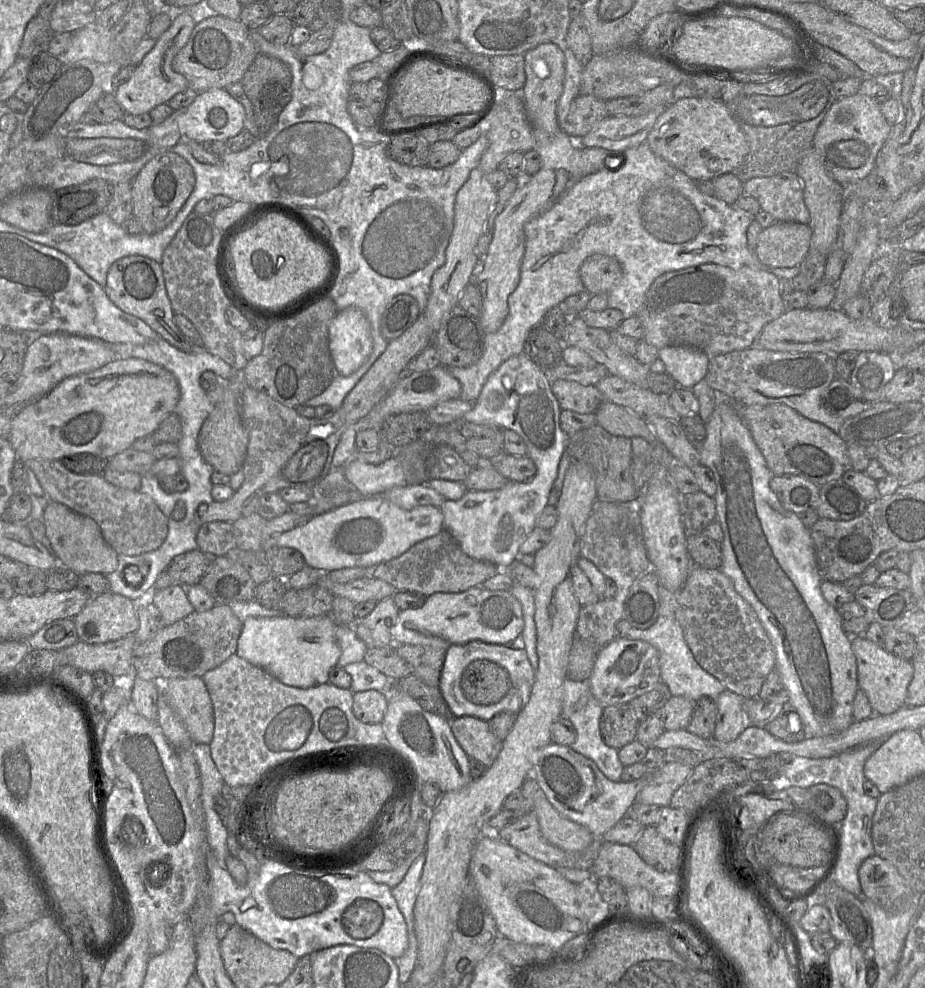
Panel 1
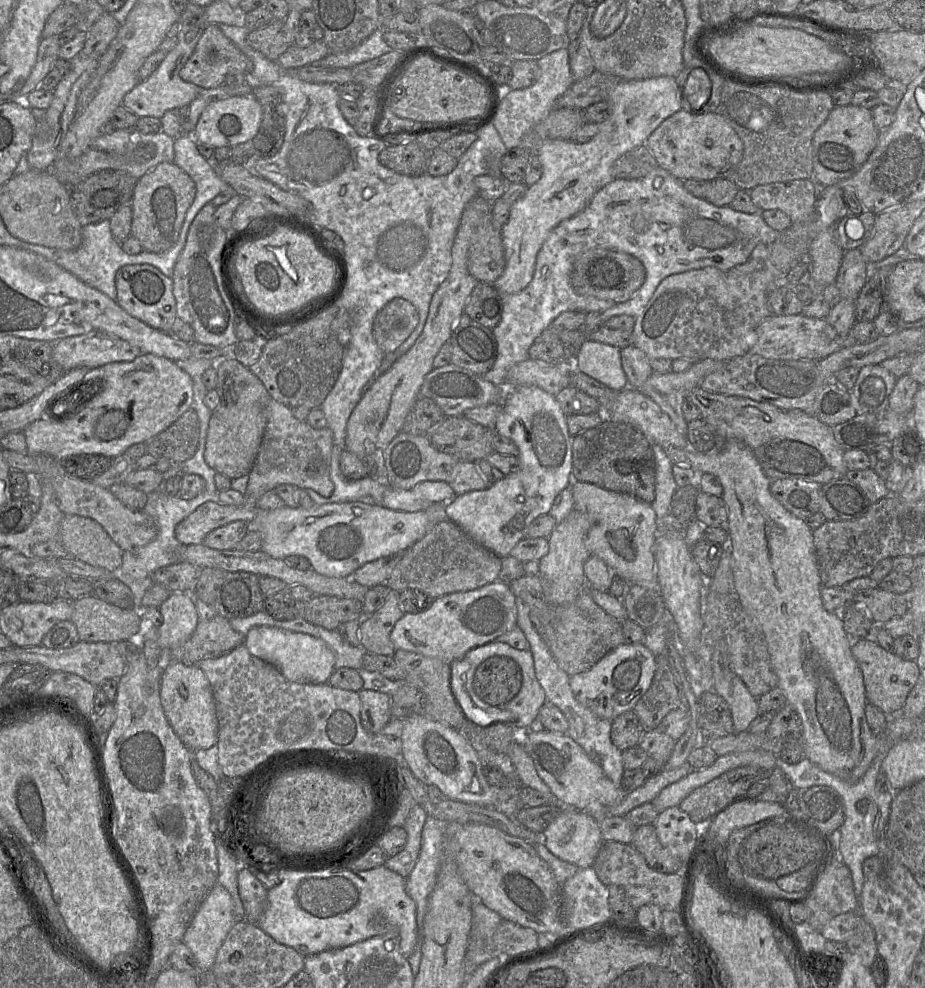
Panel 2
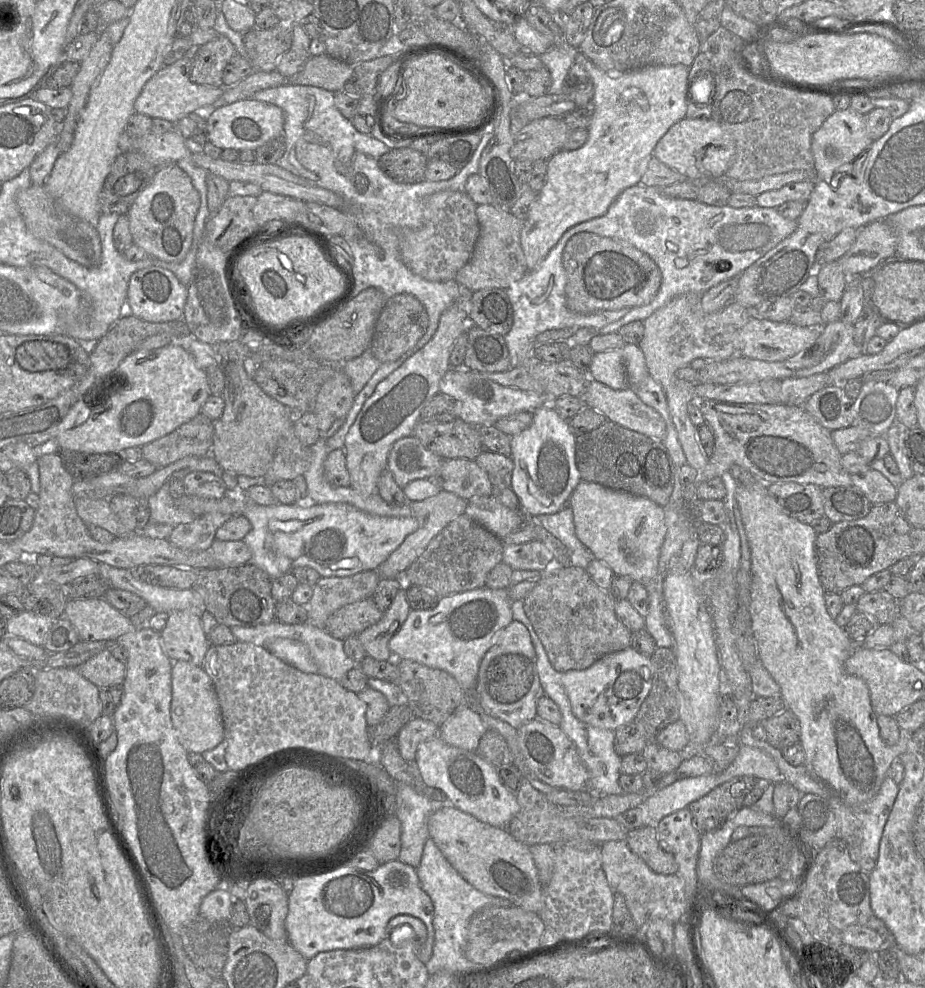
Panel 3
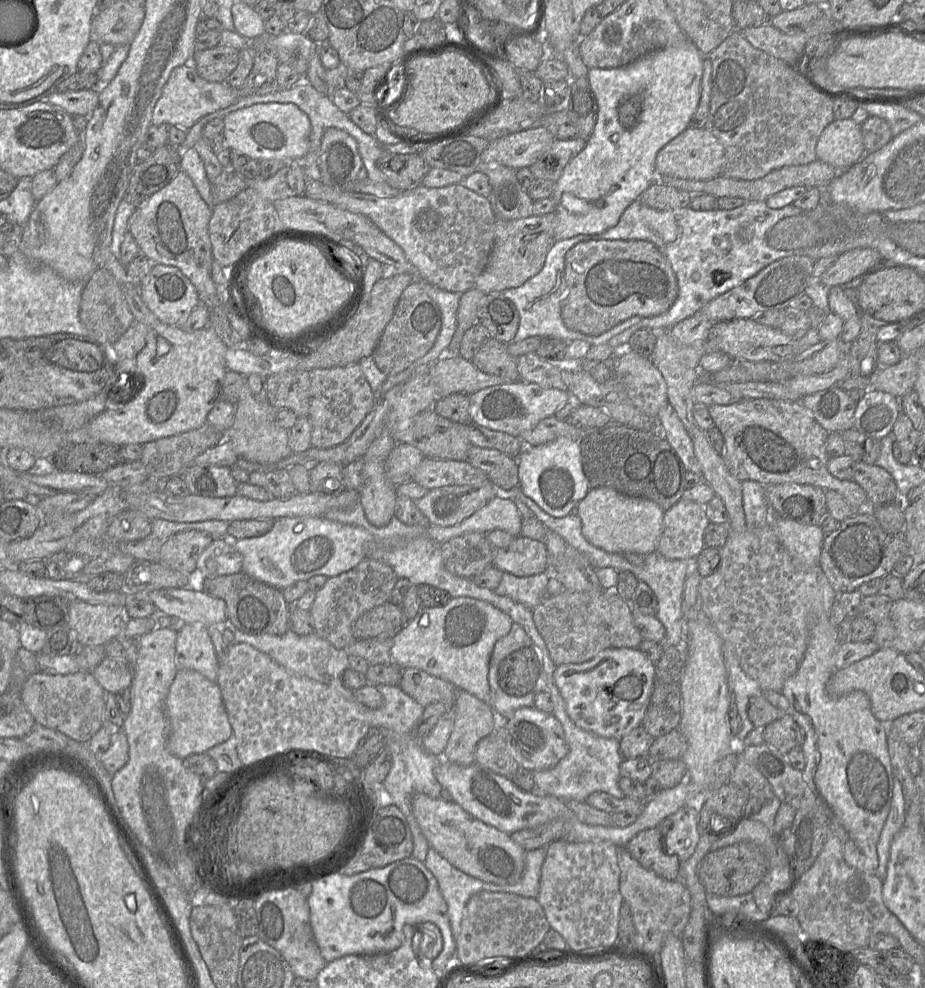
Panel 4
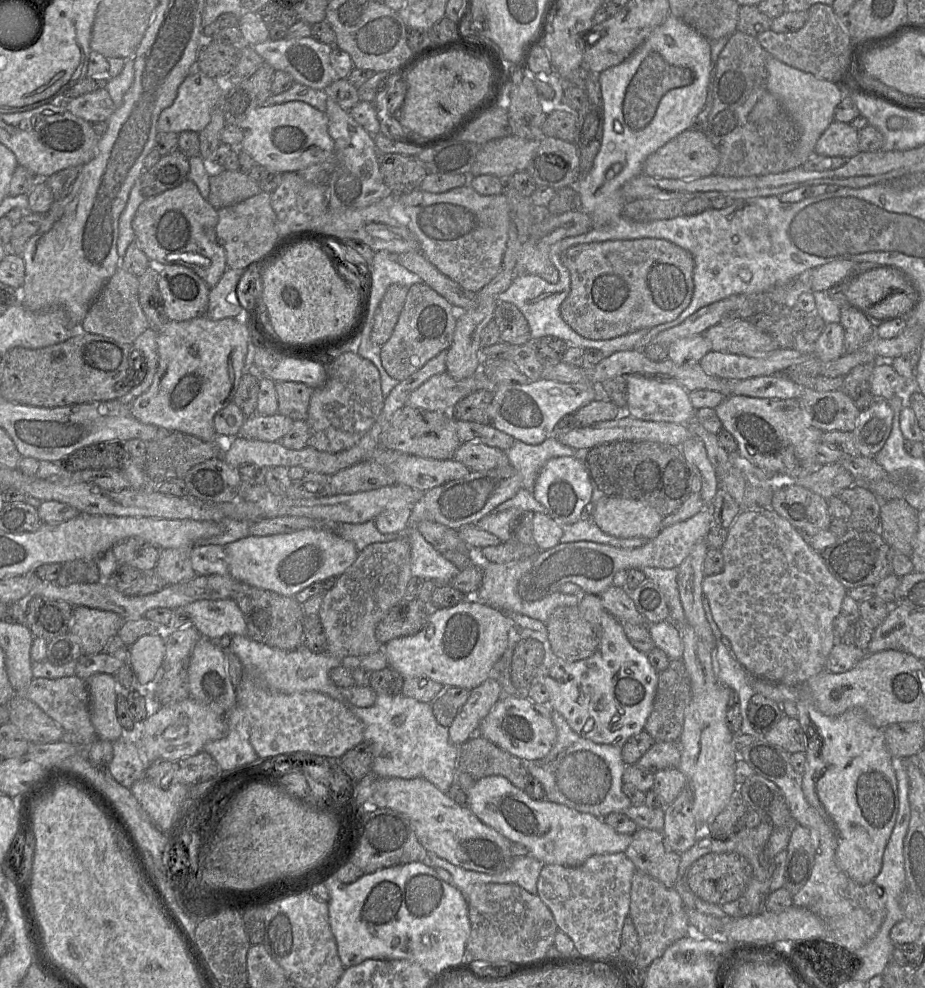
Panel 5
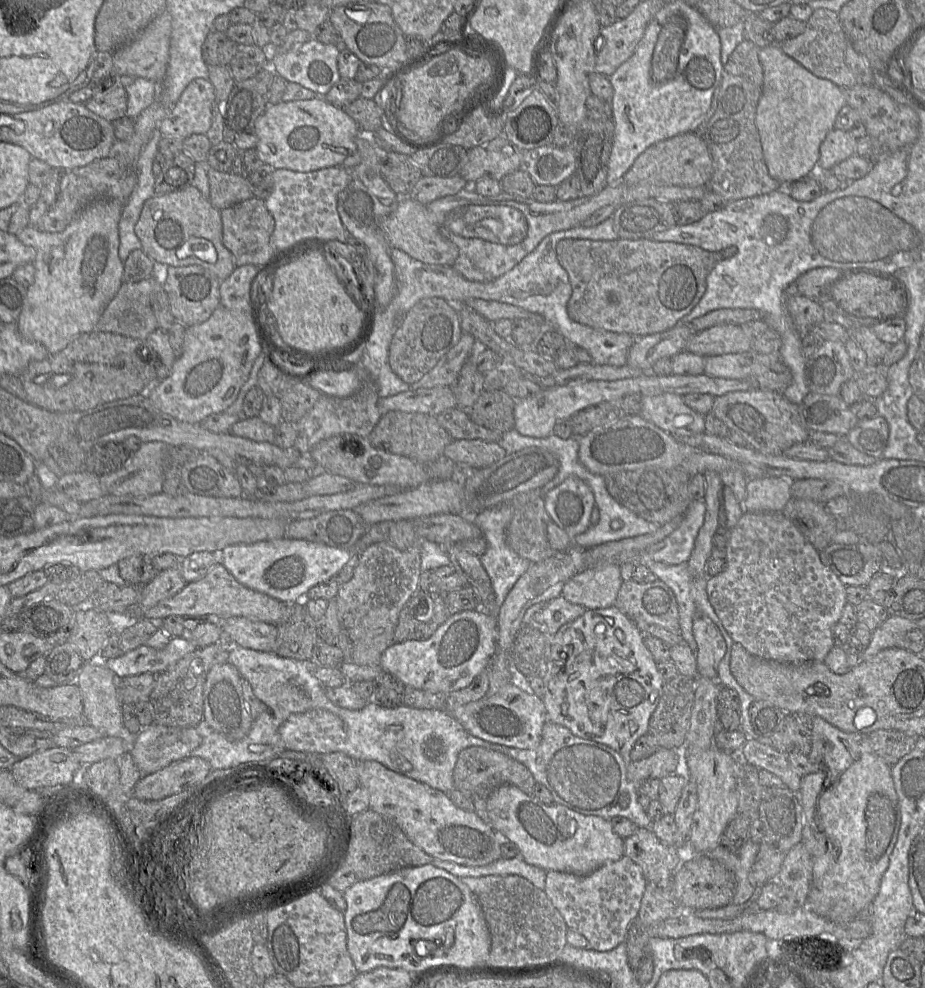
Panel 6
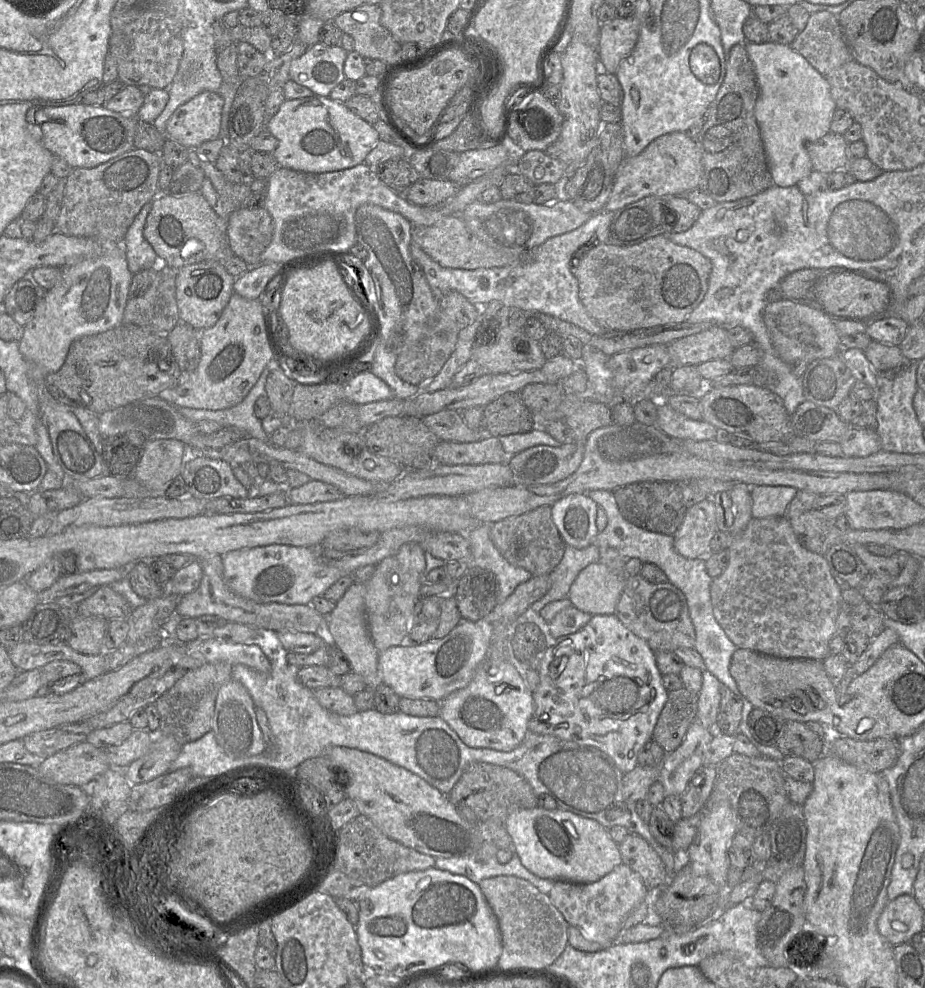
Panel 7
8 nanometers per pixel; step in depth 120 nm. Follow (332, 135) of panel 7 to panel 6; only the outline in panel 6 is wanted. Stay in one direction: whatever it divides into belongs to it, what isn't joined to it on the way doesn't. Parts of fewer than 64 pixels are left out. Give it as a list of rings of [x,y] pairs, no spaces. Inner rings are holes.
[[[304,99],[268,105],[257,118],[254,131],[258,137],[255,147],[260,159],[271,169],[310,172],[340,166],[356,151],[360,128],[344,110],[326,99]]]

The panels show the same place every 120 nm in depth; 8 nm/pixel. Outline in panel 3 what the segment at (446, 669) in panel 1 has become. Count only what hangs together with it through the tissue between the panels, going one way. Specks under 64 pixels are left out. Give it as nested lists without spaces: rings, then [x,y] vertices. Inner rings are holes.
[[[513,620],[499,633],[480,662],[476,696],[486,714],[517,730],[537,718],[537,701],[543,695],[529,631],[521,622]]]

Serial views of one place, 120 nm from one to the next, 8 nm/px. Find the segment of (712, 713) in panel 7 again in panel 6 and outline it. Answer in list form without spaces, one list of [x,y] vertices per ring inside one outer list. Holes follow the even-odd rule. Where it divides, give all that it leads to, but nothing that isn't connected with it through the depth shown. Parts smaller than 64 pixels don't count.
[[[699,611],[694,614],[692,631],[697,643],[698,675],[717,679],[717,667],[726,650],[723,637],[712,620]]]

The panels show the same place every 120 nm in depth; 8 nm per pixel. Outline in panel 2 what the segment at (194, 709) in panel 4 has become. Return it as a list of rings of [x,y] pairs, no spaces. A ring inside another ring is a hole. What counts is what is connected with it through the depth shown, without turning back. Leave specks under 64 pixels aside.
[[[167,659],[163,663],[160,699],[169,724],[192,753],[217,745],[218,720],[213,691],[198,665]]]

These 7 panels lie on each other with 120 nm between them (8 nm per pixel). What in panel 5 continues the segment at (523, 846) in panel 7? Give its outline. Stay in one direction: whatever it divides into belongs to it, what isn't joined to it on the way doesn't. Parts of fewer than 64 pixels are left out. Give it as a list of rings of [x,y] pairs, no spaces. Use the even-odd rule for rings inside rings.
[[[502,776],[475,781],[467,791],[467,807],[482,823],[510,842],[524,845],[528,855],[544,865],[577,867],[593,855],[624,853],[632,841],[632,835],[620,834],[590,814],[547,799],[533,800]]]

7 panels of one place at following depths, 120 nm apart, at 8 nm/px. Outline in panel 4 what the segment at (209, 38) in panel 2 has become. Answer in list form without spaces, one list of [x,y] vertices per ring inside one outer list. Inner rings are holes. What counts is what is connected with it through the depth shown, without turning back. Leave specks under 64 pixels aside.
[[[217,45],[194,52],[191,64],[198,75],[208,82],[224,83],[238,64],[239,50],[235,46]]]

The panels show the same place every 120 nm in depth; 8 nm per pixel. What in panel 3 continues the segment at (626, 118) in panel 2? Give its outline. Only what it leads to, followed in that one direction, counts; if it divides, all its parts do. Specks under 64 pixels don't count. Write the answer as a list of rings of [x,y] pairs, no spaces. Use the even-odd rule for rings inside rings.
[[[577,49],[576,61],[583,64],[594,84],[592,122],[588,140],[576,150],[562,149],[547,162],[547,180],[531,204],[521,230],[527,271],[535,270],[550,249],[571,227],[604,215],[627,188],[639,184],[658,141],[676,122],[686,117],[689,67],[676,64],[648,66],[624,73],[607,73]]]

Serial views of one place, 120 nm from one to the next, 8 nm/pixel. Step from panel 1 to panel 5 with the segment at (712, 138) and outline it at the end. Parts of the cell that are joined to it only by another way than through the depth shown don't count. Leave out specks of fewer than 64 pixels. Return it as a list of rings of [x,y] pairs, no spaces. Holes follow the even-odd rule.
[[[688,129],[650,154],[642,166],[648,176],[666,179],[700,179],[713,175],[720,162],[720,154],[704,131]]]

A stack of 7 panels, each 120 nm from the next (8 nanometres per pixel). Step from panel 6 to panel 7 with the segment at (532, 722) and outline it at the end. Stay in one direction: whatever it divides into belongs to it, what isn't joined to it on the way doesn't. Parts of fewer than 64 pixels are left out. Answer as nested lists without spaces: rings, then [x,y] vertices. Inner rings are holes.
[[[489,656],[476,669],[469,684],[454,691],[441,701],[440,716],[469,747],[487,748],[502,752],[515,749],[528,732],[527,724],[533,713],[532,692],[518,670],[507,660],[491,664]]]

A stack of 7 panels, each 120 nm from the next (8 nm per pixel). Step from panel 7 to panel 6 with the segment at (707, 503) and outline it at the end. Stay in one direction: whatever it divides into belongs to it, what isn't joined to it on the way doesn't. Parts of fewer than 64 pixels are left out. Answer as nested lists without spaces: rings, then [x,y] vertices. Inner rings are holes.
[[[704,500],[691,501],[680,526],[662,541],[649,546],[644,552],[656,561],[669,565],[687,563],[695,540],[705,519]]]

